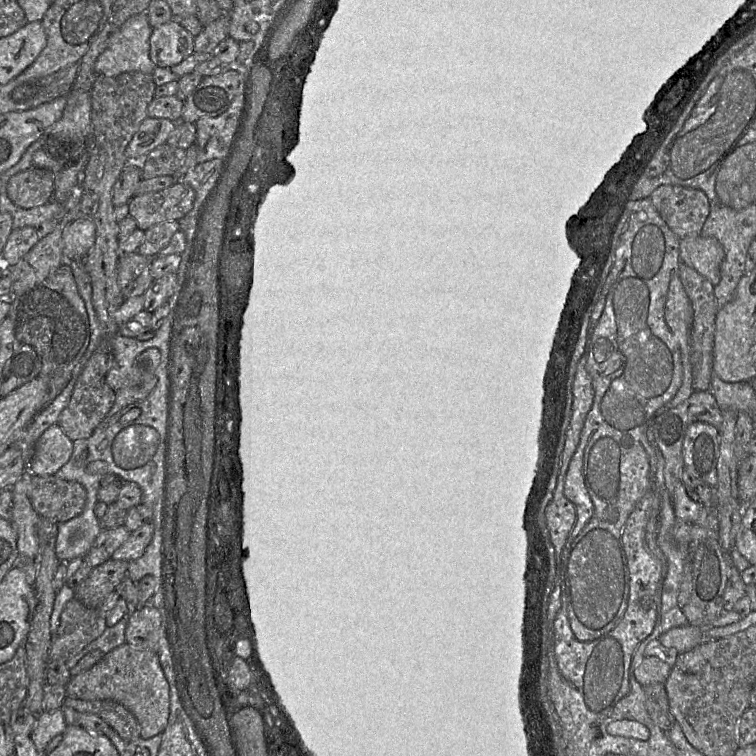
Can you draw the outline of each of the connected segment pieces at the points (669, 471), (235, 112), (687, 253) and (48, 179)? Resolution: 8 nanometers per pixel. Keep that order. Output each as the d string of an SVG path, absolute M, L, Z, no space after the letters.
M694 391L681 404L670 409L660 408L653 415L647 437L651 445L658 449L664 458L664 486L670 496L679 484L683 484L681 478L684 469L683 440L687 427L694 422L704 422L718 429L722 420L721 410L710 391Z
M241 82L237 95L222 114L201 118L195 123L198 163L221 159L228 152L237 128L243 101L243 82Z
M699 235L679 241L680 261L707 278L713 286L721 280L721 264L725 252L720 242Z
M31 167L9 180L8 196L17 206L30 209L53 199L54 173L49 169Z

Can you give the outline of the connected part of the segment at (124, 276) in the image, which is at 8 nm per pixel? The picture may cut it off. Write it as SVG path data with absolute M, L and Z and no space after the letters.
M138 252L121 255L117 264L117 280L124 299L143 296L154 280L151 259Z

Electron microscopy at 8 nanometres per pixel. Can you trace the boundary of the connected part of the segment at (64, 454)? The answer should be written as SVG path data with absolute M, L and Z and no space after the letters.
M58 423L51 425L35 442L28 470L35 475L55 475L70 459L73 442Z

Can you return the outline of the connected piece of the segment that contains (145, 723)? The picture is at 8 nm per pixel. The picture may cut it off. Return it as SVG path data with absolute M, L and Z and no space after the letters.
M127 642L105 654L93 667L72 676L66 684L67 696L82 700L112 700L123 705L136 718L143 739L162 734L168 723L169 685L157 651L135 648Z

